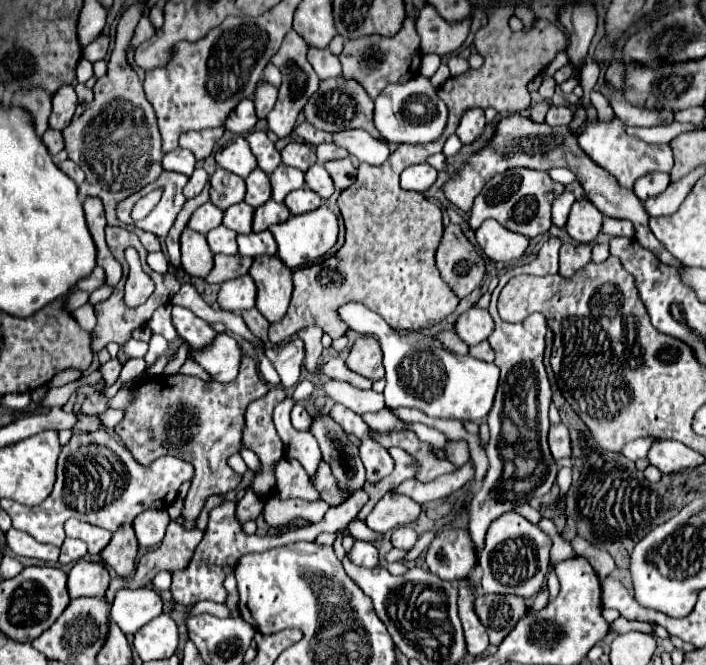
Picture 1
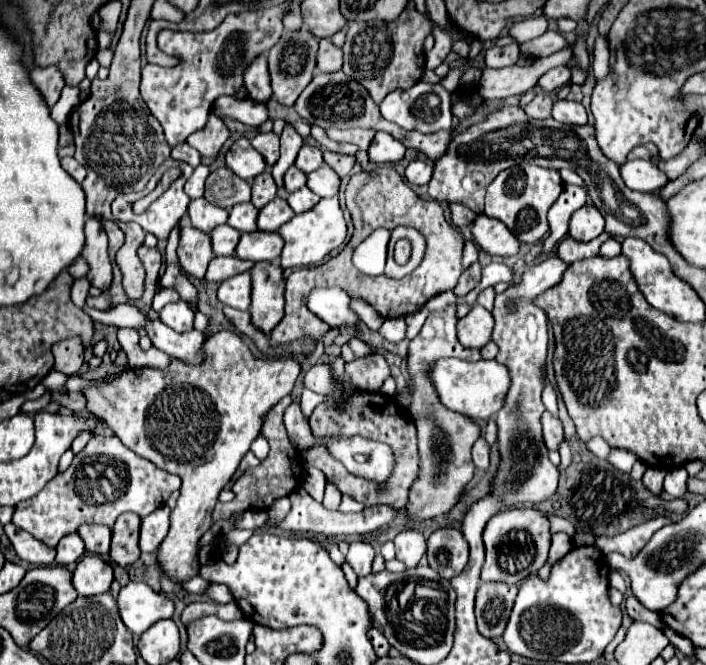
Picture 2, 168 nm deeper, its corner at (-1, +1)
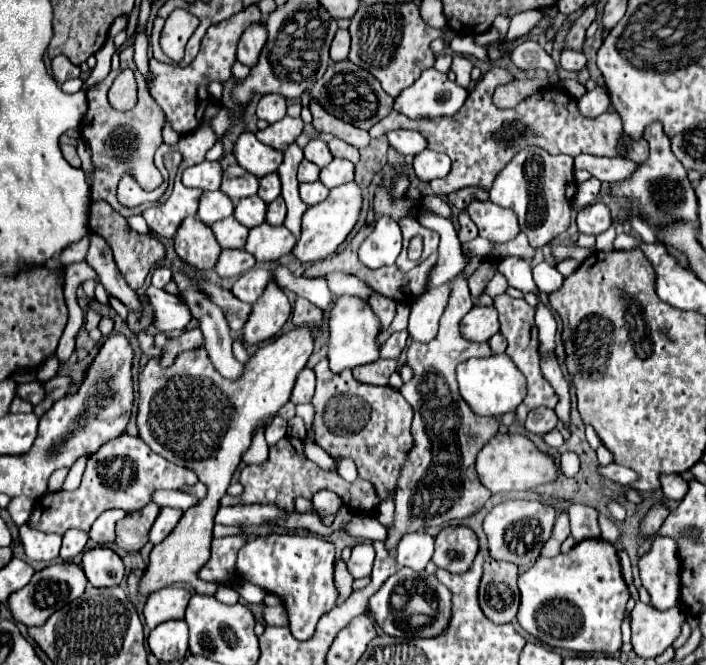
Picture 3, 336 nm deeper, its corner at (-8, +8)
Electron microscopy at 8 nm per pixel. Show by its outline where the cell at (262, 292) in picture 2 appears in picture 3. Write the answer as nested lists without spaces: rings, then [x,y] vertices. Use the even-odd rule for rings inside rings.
[[[270,280],[260,300],[256,300],[256,306],[252,306],[252,314],[248,322],[244,324],[244,330],[242,330],[244,340],[248,344],[256,344],[276,336],[280,328],[286,324],[286,320],[290,318],[290,312],[292,312],[292,306],[284,290],[274,280]]]

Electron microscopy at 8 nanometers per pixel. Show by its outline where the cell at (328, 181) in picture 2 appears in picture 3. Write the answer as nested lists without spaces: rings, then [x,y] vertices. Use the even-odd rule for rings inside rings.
[[[334,158],[326,168],[320,170],[320,182],[326,188],[336,188],[340,184],[346,184],[354,178],[354,164],[348,160]]]

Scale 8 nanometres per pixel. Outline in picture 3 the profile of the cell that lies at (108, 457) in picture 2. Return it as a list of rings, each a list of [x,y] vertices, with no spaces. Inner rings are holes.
[[[118,436],[116,440],[108,440],[102,444],[90,458],[82,476],[80,486],[74,492],[48,492],[40,500],[36,500],[28,526],[42,530],[64,534],[70,528],[90,530],[92,522],[110,508],[120,508],[124,512],[142,510],[148,502],[152,502],[152,492],[156,490],[174,490],[182,484],[194,484],[198,478],[192,470],[184,466],[176,466],[162,456],[154,454],[138,436]]]

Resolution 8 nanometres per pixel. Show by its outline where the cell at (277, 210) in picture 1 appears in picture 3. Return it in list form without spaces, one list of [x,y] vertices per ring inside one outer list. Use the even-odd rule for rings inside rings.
[[[278,196],[274,202],[268,204],[266,222],[272,226],[280,226],[280,224],[284,224],[284,216],[286,216],[286,204],[284,204],[284,198]]]

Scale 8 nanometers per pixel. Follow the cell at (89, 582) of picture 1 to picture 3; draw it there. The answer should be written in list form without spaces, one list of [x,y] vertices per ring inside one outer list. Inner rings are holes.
[[[96,546],[84,552],[82,570],[88,582],[96,588],[116,586],[124,578],[124,564],[120,556],[114,550],[104,548],[104,546]]]

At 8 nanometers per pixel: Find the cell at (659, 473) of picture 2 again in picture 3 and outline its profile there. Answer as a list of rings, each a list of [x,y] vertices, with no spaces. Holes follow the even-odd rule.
[[[662,474],[660,476],[660,488],[662,488],[664,498],[682,500],[686,490],[688,490],[688,484],[680,474]]]

